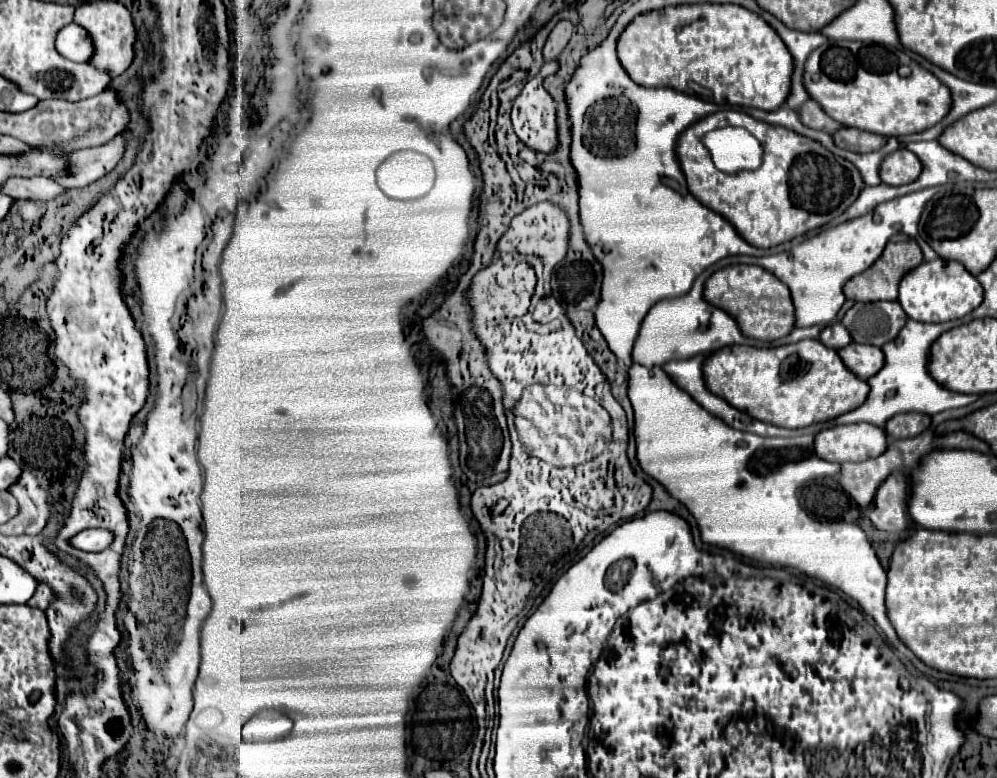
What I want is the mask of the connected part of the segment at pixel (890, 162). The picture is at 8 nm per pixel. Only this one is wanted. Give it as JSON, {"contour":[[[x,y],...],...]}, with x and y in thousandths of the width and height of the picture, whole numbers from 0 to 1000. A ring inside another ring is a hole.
{"contour":[[[909,189],[901,192],[899,197],[893,197],[887,204],[887,212],[883,215],[883,228],[889,238],[909,238],[923,228],[925,210],[923,204],[911,194]]]}

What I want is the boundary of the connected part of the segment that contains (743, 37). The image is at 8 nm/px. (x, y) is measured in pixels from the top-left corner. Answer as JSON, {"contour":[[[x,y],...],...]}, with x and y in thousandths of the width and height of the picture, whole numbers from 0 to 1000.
{"contour":[[[734,4],[678,6],[646,17],[638,22],[622,45],[620,76],[632,102],[644,112],[674,112],[714,132],[724,127],[730,135],[758,138],[766,143],[776,143],[788,132],[796,91],[796,76],[782,45],[758,17]]]}

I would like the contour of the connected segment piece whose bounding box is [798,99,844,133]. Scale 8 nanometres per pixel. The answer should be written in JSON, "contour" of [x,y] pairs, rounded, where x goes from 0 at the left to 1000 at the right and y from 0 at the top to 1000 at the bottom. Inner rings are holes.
{"contour":[[[816,127],[808,130],[808,132],[800,140],[800,148],[802,148],[804,158],[810,161],[810,163],[814,163],[814,166],[822,166],[822,168],[839,171],[843,163],[847,163],[845,158],[837,156],[835,150],[830,150],[828,143],[826,143],[826,140],[816,130]]]}

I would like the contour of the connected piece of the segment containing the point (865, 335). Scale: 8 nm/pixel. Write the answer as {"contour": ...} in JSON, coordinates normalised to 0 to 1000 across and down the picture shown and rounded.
{"contour":[[[881,387],[865,392],[857,389],[849,400],[845,415],[859,441],[887,446],[903,428],[909,410],[901,387]]]}

